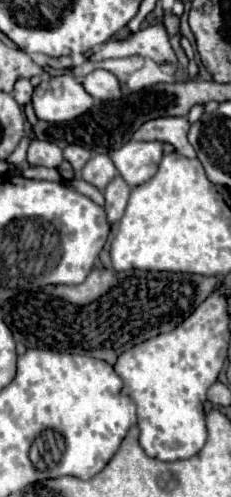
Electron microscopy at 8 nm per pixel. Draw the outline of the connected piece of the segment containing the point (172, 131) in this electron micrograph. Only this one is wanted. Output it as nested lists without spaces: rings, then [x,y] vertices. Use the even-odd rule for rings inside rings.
[[[157,118],[157,120],[143,124],[135,132],[135,140],[139,140],[139,142],[169,142],[175,146],[175,152],[179,152],[181,156],[195,158],[195,150],[187,142],[187,130],[189,130],[187,118]]]

